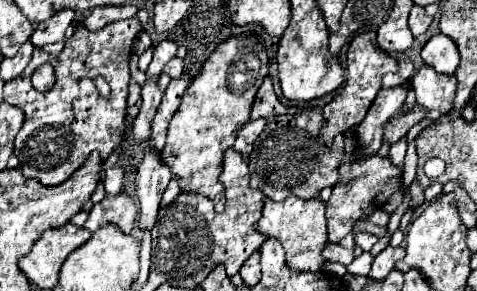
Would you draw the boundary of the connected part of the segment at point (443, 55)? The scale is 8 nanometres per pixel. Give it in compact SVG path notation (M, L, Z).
M433 35L423 51L421 51L421 57L425 61L425 65L437 69L439 73L455 73L457 65L459 65L459 51L457 51L457 45L447 39L445 35Z

